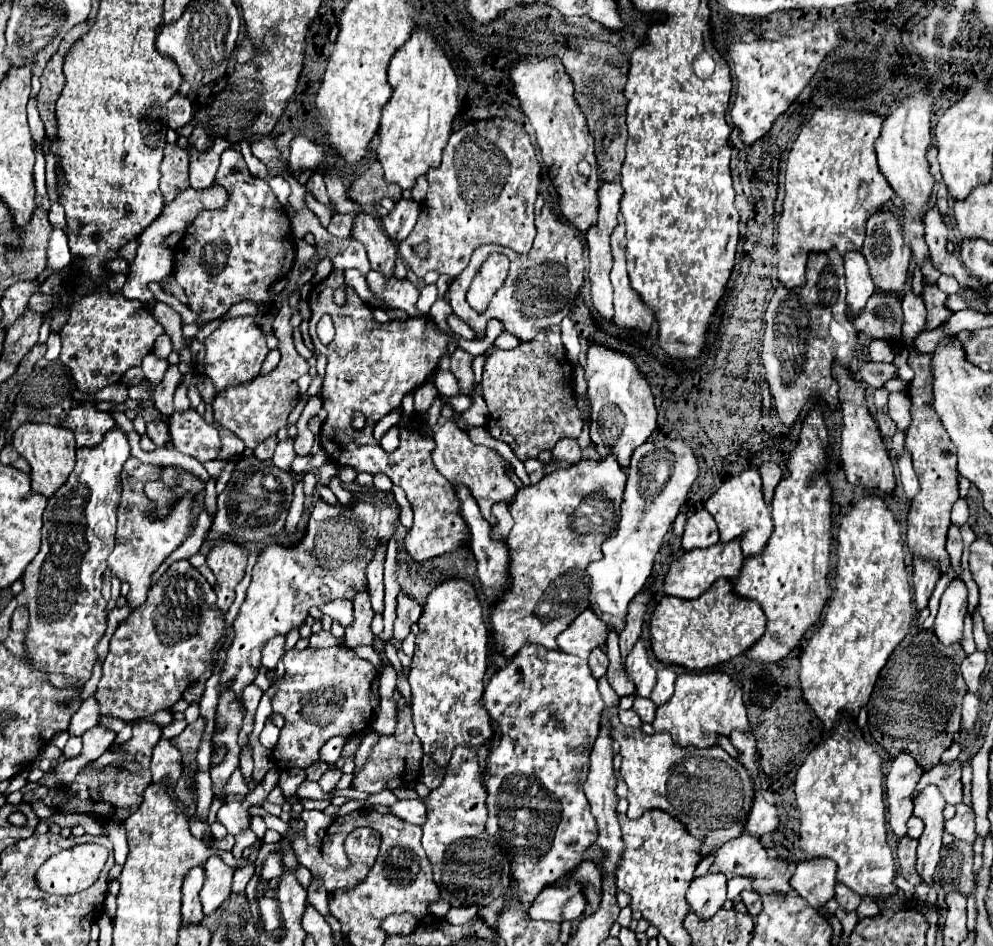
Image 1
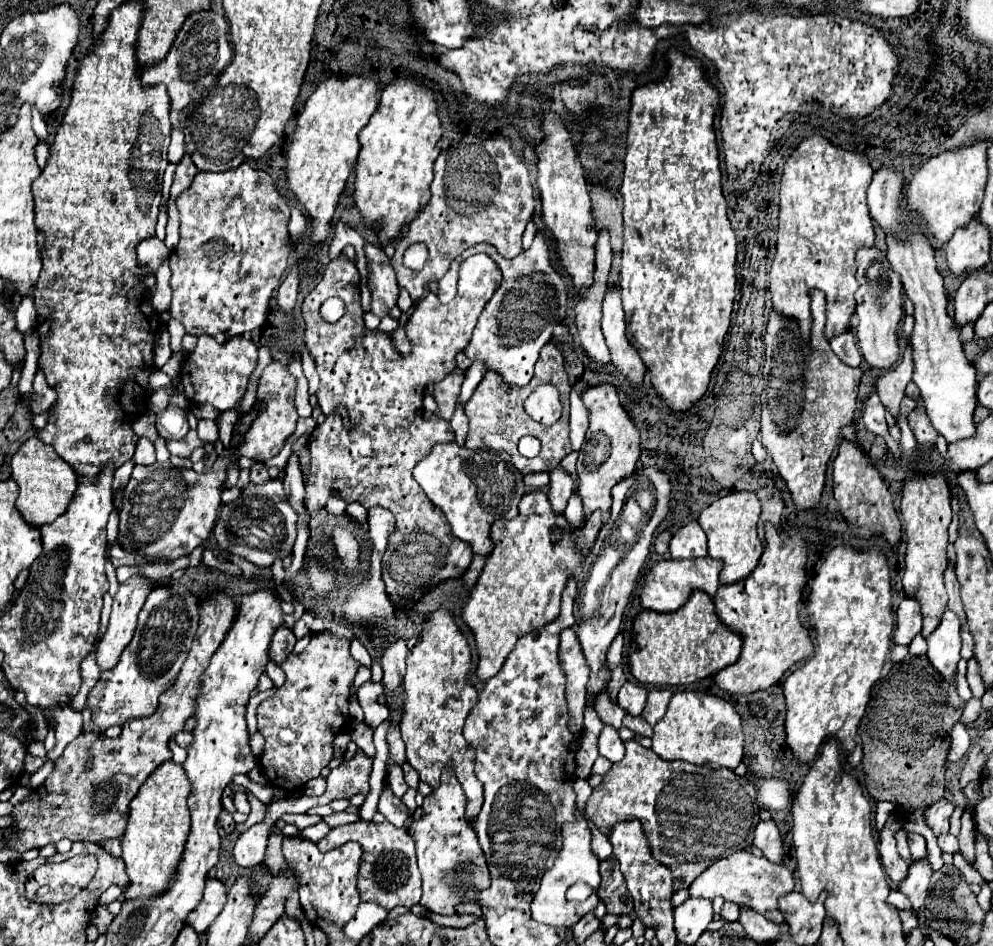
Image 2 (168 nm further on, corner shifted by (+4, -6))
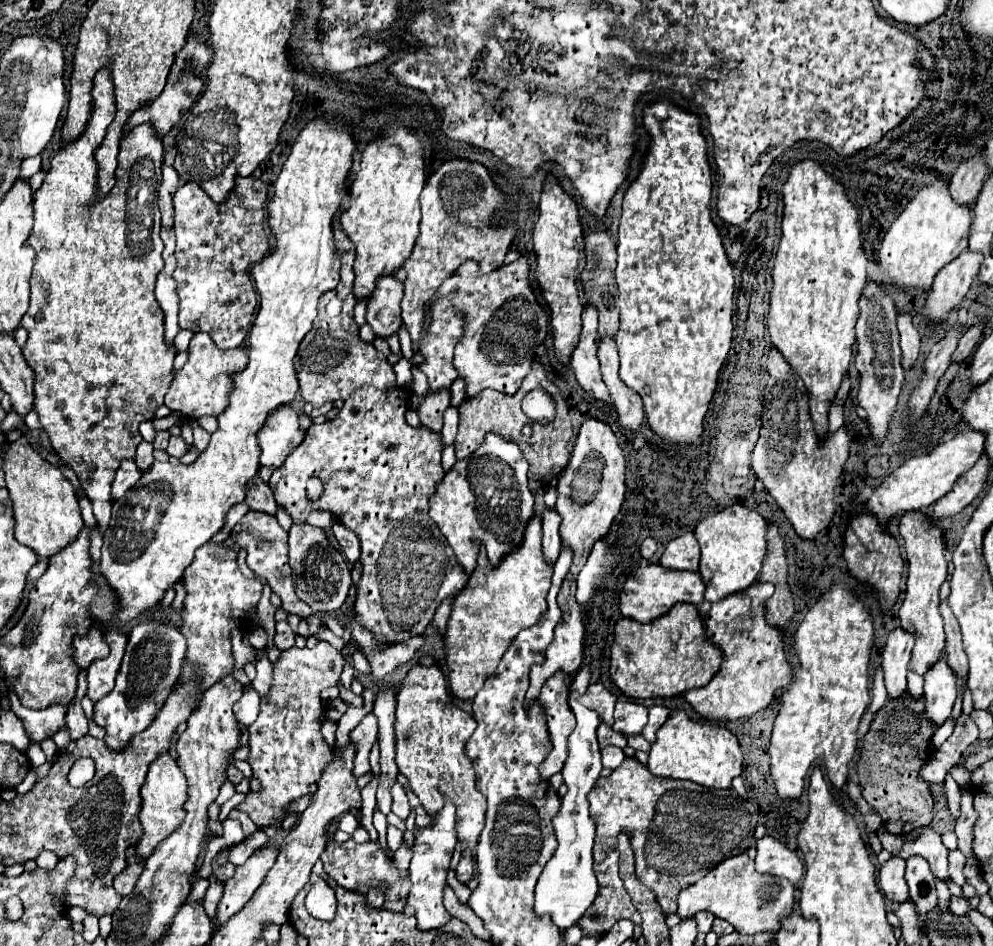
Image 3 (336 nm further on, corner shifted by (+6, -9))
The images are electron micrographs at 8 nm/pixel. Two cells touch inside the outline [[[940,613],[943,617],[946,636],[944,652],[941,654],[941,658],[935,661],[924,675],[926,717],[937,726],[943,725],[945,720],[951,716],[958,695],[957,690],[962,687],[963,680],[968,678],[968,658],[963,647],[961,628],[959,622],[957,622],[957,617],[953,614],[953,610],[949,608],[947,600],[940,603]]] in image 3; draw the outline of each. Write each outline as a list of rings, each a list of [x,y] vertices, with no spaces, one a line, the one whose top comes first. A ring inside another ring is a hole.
[[[947,600],[940,603],[940,613],[943,617],[946,636],[944,652],[947,652],[949,666],[958,678],[957,687],[961,688],[963,680],[968,678],[968,658],[963,647],[961,628]]]
[[[943,652],[924,675],[926,717],[937,726],[943,725],[951,716],[958,695],[957,681],[955,671],[949,666],[947,652]]]

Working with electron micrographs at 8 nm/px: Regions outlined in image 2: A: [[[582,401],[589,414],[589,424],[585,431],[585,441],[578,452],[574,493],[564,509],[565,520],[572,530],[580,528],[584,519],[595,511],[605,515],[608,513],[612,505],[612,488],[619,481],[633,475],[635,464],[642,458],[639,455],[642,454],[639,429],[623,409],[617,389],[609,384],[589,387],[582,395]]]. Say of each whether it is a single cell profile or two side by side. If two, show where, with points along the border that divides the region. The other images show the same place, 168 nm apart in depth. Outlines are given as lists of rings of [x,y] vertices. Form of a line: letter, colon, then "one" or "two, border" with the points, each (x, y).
A: two, border (574, 493), (581, 501), (583, 519)

